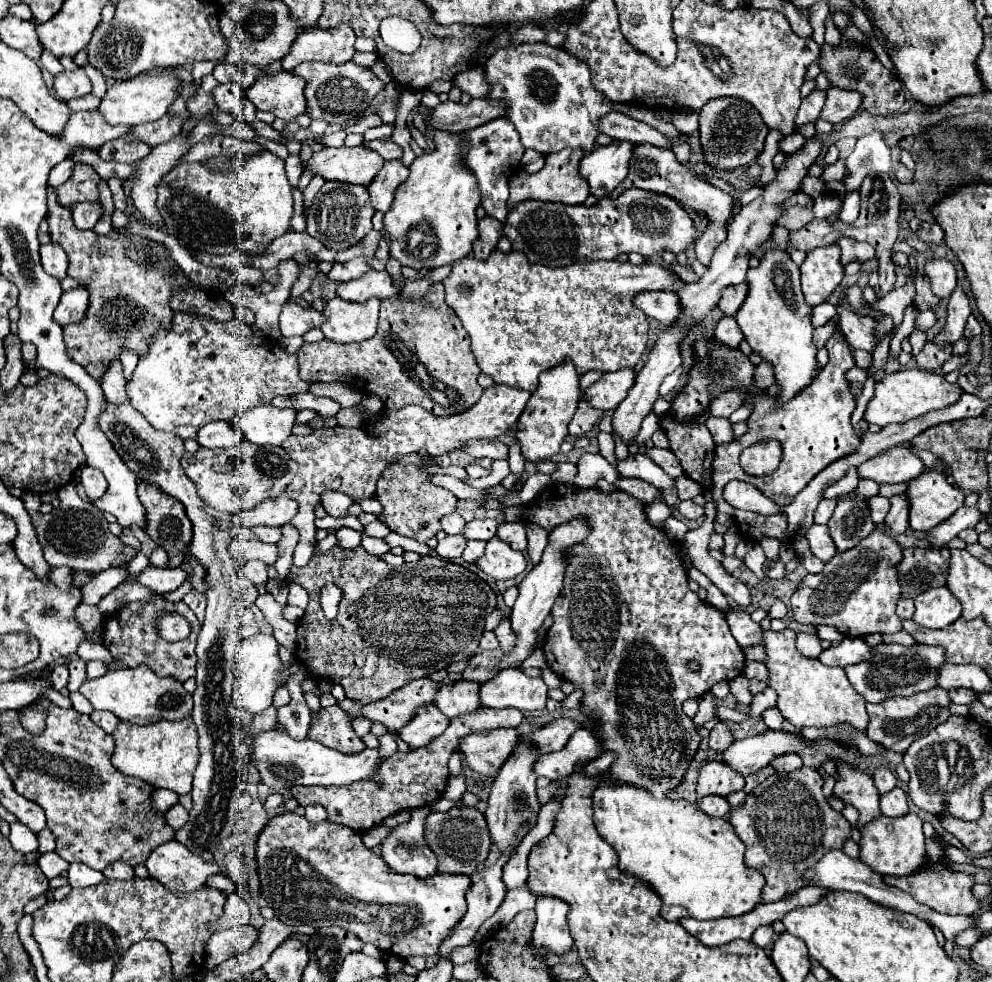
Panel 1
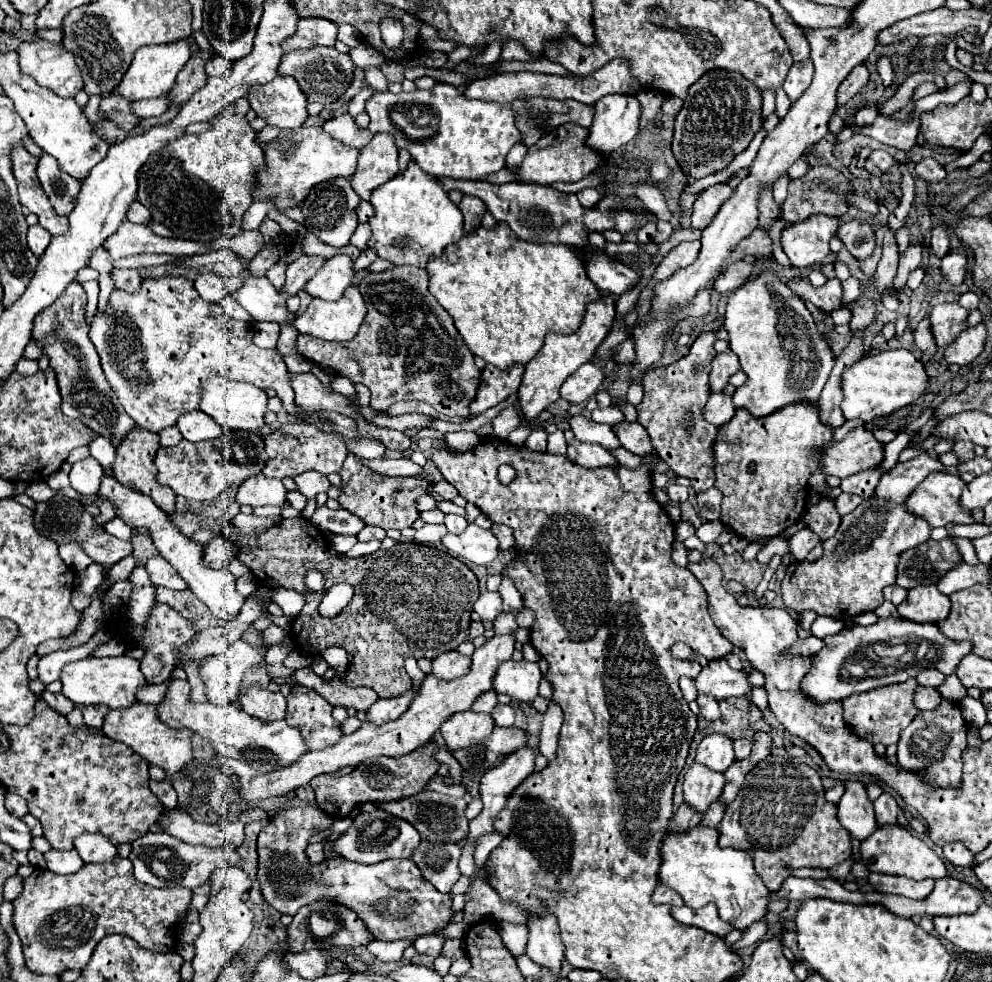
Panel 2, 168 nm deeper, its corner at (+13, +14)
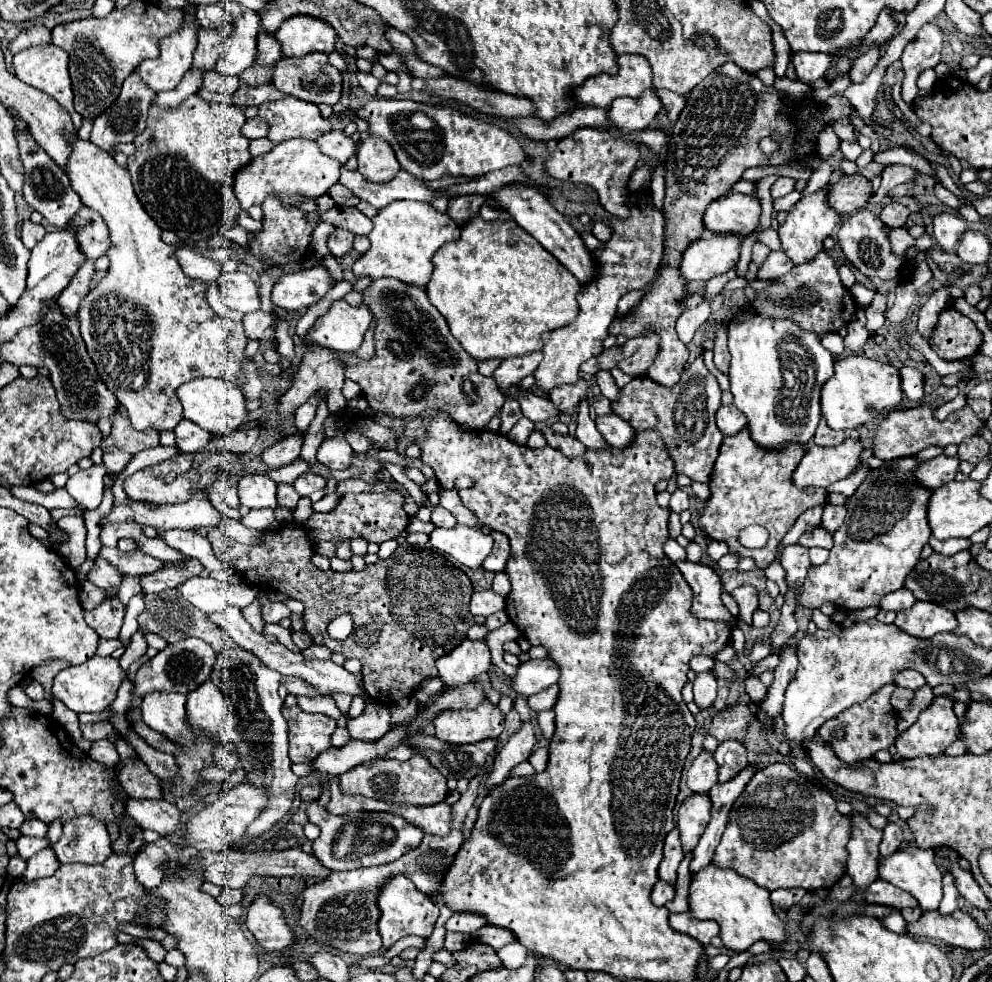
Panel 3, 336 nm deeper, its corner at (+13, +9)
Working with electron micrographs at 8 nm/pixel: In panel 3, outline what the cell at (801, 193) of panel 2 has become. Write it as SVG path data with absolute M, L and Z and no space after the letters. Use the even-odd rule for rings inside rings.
M844 175L838 183L834 183L830 187L828 201L830 201L830 207L838 215L848 217L848 215L854 215L856 211L860 211L862 207L866 207L870 195L872 195L872 183L866 177Z

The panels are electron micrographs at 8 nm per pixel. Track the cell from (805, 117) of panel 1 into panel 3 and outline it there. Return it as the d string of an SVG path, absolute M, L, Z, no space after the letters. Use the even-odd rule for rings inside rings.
M794 53L792 63L796 67L798 79L806 85L812 85L828 71L830 57L826 53Z

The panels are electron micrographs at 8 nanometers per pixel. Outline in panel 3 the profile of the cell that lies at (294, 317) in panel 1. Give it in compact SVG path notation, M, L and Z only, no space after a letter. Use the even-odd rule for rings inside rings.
M234 271L228 275L222 275L218 281L220 293L226 299L226 305L230 309L250 313L260 309L260 297L258 297L258 287L252 281L250 275Z

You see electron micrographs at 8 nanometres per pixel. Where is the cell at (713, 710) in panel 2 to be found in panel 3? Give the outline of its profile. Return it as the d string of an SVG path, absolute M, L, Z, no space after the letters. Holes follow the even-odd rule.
M710 671L698 673L694 679L694 703L700 709L708 709L716 699L716 677Z

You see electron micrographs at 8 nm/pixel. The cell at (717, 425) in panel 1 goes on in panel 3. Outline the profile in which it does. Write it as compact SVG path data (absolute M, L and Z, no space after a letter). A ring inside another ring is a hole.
M722 405L716 413L716 423L722 435L736 435L746 427L746 417L734 405Z

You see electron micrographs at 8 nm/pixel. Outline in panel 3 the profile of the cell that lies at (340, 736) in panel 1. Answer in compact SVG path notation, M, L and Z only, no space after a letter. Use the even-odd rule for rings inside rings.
M298 705L282 709L288 723L290 761L312 763L322 751L330 747L330 735L336 729L336 721L320 713L304 713Z

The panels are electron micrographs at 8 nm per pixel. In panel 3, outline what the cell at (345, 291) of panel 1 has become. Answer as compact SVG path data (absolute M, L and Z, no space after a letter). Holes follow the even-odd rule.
M324 267L282 275L272 289L272 303L286 311L298 311L320 301L330 289L330 273Z

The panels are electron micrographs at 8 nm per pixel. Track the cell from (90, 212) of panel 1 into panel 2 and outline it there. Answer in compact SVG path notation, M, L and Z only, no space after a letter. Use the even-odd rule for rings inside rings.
M48 154L42 156L38 162L38 178L54 210L60 216L68 216L74 210L74 200L78 200L80 182L72 176L66 176L66 172L62 172L56 160Z

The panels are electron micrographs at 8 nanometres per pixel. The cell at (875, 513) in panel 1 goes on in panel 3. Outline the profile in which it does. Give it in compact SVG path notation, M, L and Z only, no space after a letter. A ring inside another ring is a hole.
M828 503L828 505L824 505L824 513L822 513L820 527L826 529L826 531L830 531L830 533L834 533L834 531L838 531L838 527L842 525L844 517L846 517L846 507L844 507L844 505L836 507L836 505L830 505L830 503Z

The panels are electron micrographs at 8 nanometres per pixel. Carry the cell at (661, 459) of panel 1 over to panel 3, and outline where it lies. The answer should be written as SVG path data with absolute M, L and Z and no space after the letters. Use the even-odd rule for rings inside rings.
M614 413L598 415L594 421L596 421L596 429L600 431L600 435L606 439L610 447L622 449L630 445L630 441L634 439L634 429Z

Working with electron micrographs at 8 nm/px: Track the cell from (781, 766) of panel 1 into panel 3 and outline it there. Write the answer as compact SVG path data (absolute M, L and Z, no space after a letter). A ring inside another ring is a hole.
M736 741L720 743L714 751L714 761L718 763L718 783L726 783L748 765L746 747Z

